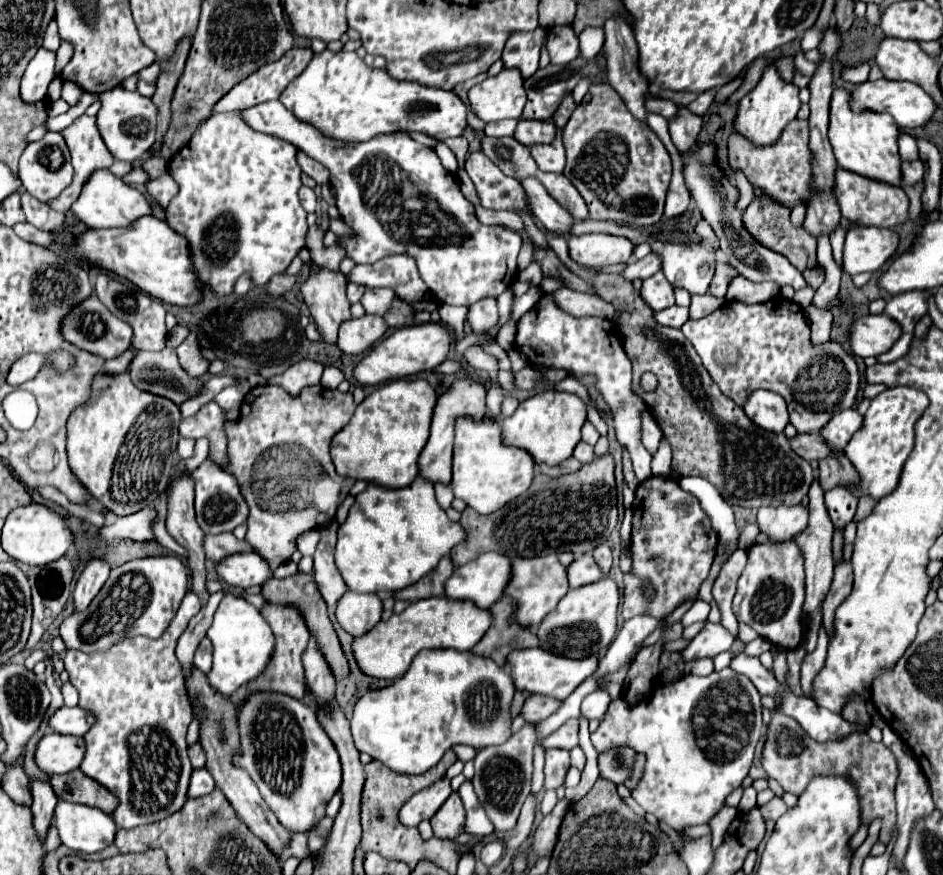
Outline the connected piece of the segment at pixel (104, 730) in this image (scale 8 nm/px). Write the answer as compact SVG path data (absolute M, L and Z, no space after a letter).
M187 592L179 612L173 622L165 630L165 634L157 640L135 636L125 638L123 642L111 646L107 652L79 652L67 650L65 654L65 670L69 672L71 684L79 692L79 706L91 710L97 716L93 728L83 736L87 744L87 754L81 762L81 770L105 786L111 794L119 798L117 810L111 814L119 828L131 830L141 824L153 824L169 814L181 810L181 806L189 798L189 780L193 774L193 766L187 756L187 726L193 720L193 706L189 700L189 690L185 686L185 678L181 666L175 658L175 646L179 636L185 632L189 620L201 610L201 602L193 592Z

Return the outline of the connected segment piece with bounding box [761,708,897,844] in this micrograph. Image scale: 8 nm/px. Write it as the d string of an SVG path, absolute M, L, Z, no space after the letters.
M779 708L773 710L771 722L765 730L765 746L761 754L761 764L769 778L775 778L783 790L791 794L801 794L813 774L849 774L859 790L861 798L861 818L873 820L877 816L883 818L883 828L879 834L881 842L889 842L891 828L895 824L895 780L897 780L897 764L895 756L883 742L873 742L867 734L851 734L839 742L819 744L811 740L805 730Z

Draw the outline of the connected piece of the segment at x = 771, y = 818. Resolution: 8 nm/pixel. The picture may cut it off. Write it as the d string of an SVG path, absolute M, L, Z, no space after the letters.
M773 798L773 800L767 802L765 806L761 806L759 810L761 810L761 814L763 814L763 818L765 818L767 822L775 822L775 820L787 810L787 806L783 804L781 798Z

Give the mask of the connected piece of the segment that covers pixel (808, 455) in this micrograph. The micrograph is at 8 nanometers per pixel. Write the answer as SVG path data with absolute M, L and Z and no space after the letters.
M797 434L795 438L789 438L793 452L805 460L819 460L829 454L829 444L819 434Z

